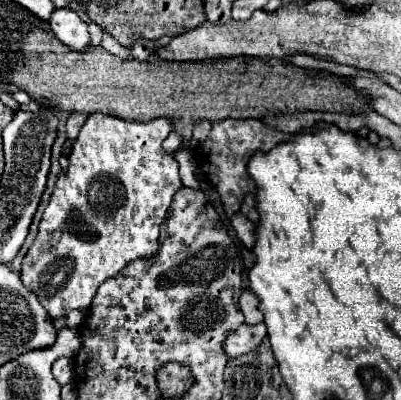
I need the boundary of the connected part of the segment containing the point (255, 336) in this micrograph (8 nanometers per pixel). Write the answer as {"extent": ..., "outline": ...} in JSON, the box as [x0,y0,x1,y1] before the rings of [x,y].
{"extent":[224,325,266,358],"outline":[[[242,325],[236,333],[230,333],[224,341],[224,350],[228,358],[235,358],[254,351],[260,341],[266,337],[266,325]]]}

